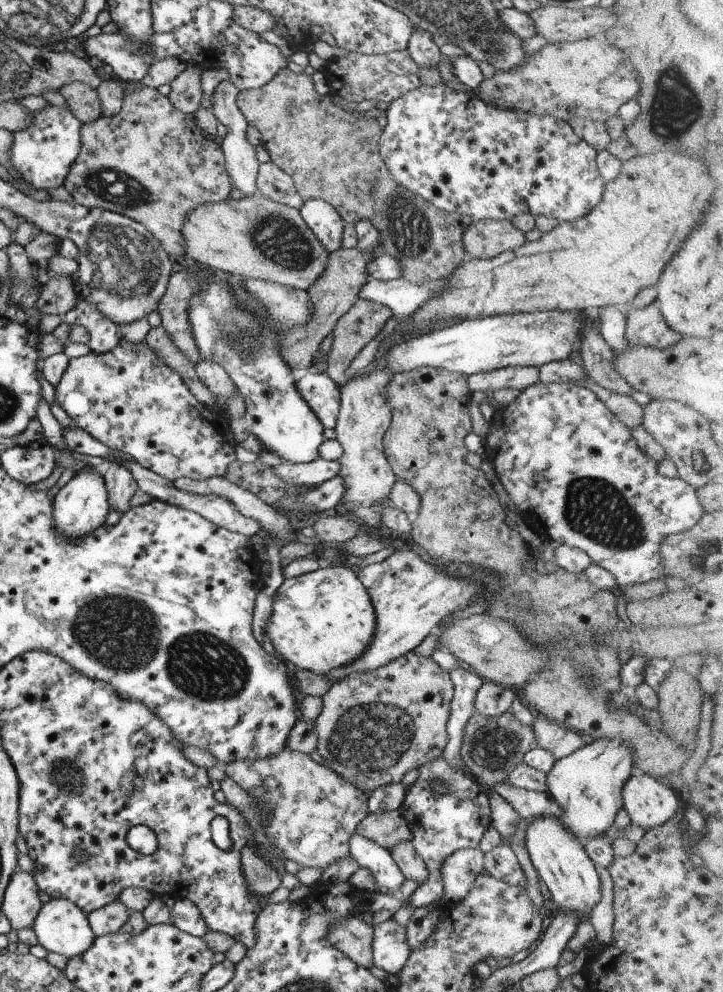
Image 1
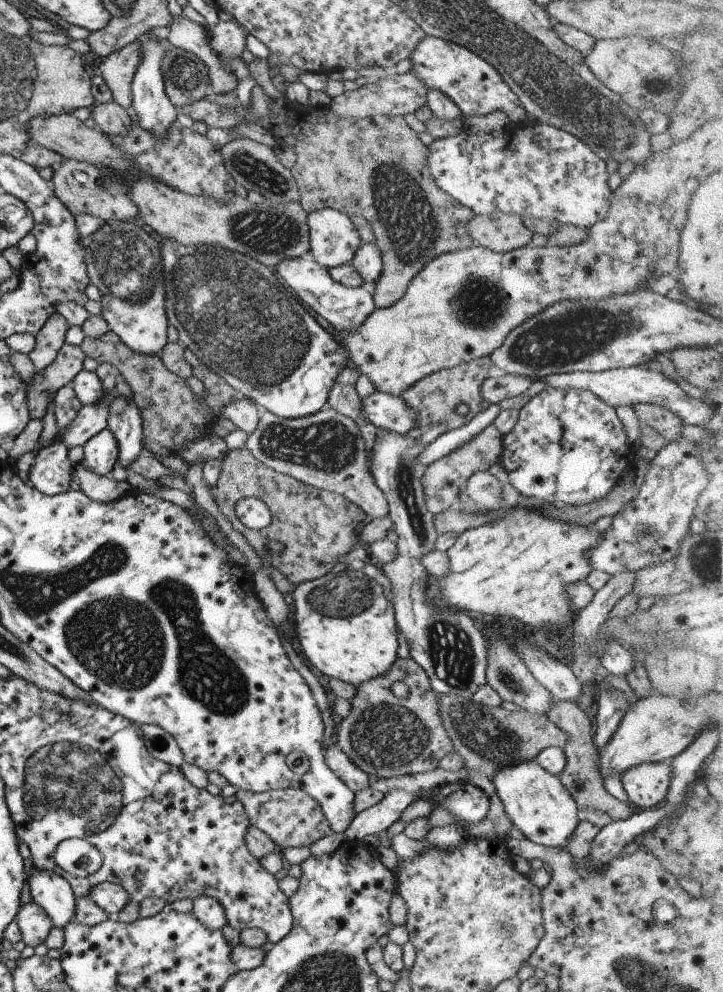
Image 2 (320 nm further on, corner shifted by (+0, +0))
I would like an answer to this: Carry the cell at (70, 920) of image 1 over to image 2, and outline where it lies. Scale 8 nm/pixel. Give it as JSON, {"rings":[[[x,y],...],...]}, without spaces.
{"rings":[[[31,867],[31,869],[33,869],[33,872],[26,879],[31,900],[45,911],[53,927],[63,928],[74,916],[75,896],[71,886],[62,876],[55,874],[53,871],[42,871],[34,867]]]}

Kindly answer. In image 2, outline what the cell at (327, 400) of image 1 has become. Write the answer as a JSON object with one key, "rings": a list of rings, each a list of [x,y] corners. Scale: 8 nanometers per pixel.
{"rings":[[[375,391],[362,400],[362,412],[377,429],[387,429],[405,435],[418,426],[414,412],[406,407],[400,396]]]}

